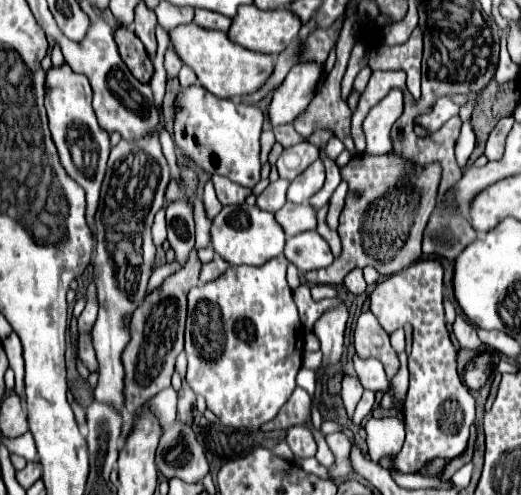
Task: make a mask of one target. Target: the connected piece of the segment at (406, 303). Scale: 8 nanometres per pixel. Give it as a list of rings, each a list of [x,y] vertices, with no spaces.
[[[416,261],[404,271],[378,283],[370,293],[370,311],[386,333],[400,329],[404,323],[414,327],[412,353],[408,357],[410,387],[404,399],[406,441],[396,455],[388,455],[378,461],[378,465],[388,471],[418,473],[420,467],[426,467],[438,457],[458,457],[468,445],[476,405],[456,369],[456,349],[450,343],[442,309],[442,275],[444,271],[440,261]]]

